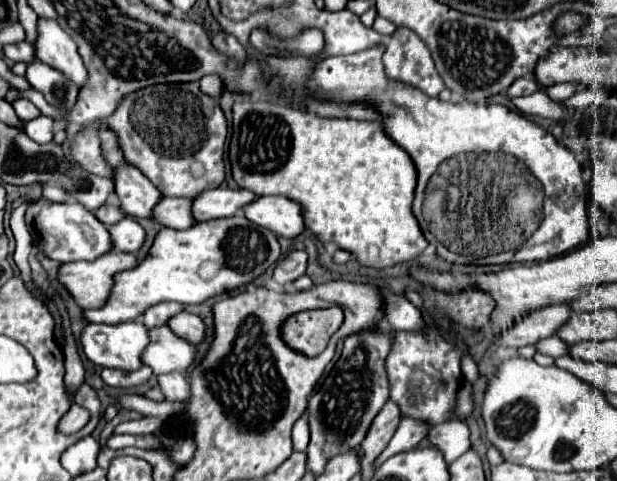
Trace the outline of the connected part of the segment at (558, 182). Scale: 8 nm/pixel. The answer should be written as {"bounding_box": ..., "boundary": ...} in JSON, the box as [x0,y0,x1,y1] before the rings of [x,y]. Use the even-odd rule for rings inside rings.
{"bounding_box":[312,46,590,265],"boundary":[[[372,46],[370,50],[362,50],[350,56],[334,56],[318,62],[314,76],[312,76],[312,88],[328,98],[332,94],[338,94],[338,100],[350,100],[350,98],[364,98],[376,104],[376,108],[386,116],[382,124],[386,126],[388,136],[404,148],[418,170],[418,188],[414,194],[414,216],[422,228],[422,232],[428,243],[436,244],[437,254],[444,260],[452,262],[450,250],[439,243],[428,230],[420,208],[422,198],[426,190],[426,182],[430,180],[430,174],[438,170],[438,166],[446,158],[454,158],[454,154],[466,154],[466,152],[504,152],[528,166],[528,170],[540,180],[544,188],[544,220],[542,230],[538,230],[538,238],[530,238],[520,250],[514,250],[496,255],[479,258],[477,265],[510,264],[510,262],[544,262],[556,256],[562,256],[570,250],[576,250],[578,246],[588,242],[590,236],[590,220],[588,220],[588,194],[586,194],[586,180],[582,174],[582,164],[576,160],[576,156],[564,148],[556,138],[542,126],[526,120],[522,114],[508,110],[506,106],[498,104],[452,104],[452,102],[440,102],[438,98],[430,98],[422,94],[420,90],[388,82],[384,78],[382,70],[382,46]],[[544,228],[554,228],[554,236],[546,242],[542,242]]]}

